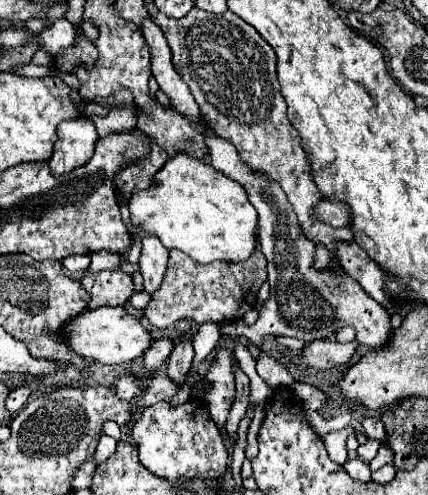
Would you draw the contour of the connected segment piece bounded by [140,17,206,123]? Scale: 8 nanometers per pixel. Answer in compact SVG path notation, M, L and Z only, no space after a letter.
M148 17L140 25L144 39L148 41L150 55L152 55L152 75L156 77L160 89L170 97L170 103L176 111L182 111L190 121L194 123L206 123L204 117L200 117L198 105L188 89L188 85L182 81L182 77L176 73L170 57L170 47L166 43L164 33L160 27Z

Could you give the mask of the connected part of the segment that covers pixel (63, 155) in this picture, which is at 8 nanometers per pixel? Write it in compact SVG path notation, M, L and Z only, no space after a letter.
M78 117L72 121L62 121L56 131L58 141L54 143L54 155L48 161L54 175L68 173L68 169L76 169L92 157L98 133L90 119Z

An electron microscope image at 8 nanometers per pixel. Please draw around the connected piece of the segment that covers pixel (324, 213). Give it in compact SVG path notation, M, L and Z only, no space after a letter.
M320 201L314 207L314 217L320 223L326 223L330 227L346 227L350 221L350 213L346 205L336 205L330 201Z

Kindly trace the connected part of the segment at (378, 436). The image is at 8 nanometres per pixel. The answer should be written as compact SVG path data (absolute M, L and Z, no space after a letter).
M364 417L364 419L362 419L362 427L364 427L364 431L366 431L366 437L376 439L376 441L380 441L382 445L388 445L388 435L386 435L386 429L384 429L382 419L378 419L378 417Z

